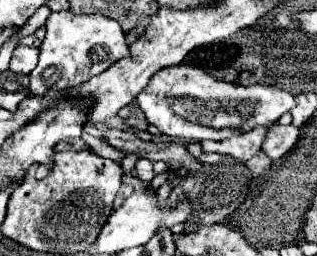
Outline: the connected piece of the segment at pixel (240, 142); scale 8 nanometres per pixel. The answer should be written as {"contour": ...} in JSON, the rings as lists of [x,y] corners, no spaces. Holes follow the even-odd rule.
{"contour":[[[255,127],[249,133],[235,133],[225,141],[205,140],[200,142],[205,154],[219,153],[221,155],[229,155],[235,157],[239,161],[249,161],[251,157],[255,157],[261,149],[261,141],[265,137],[267,127]],[[207,141],[213,141],[211,145],[207,145]]]}

